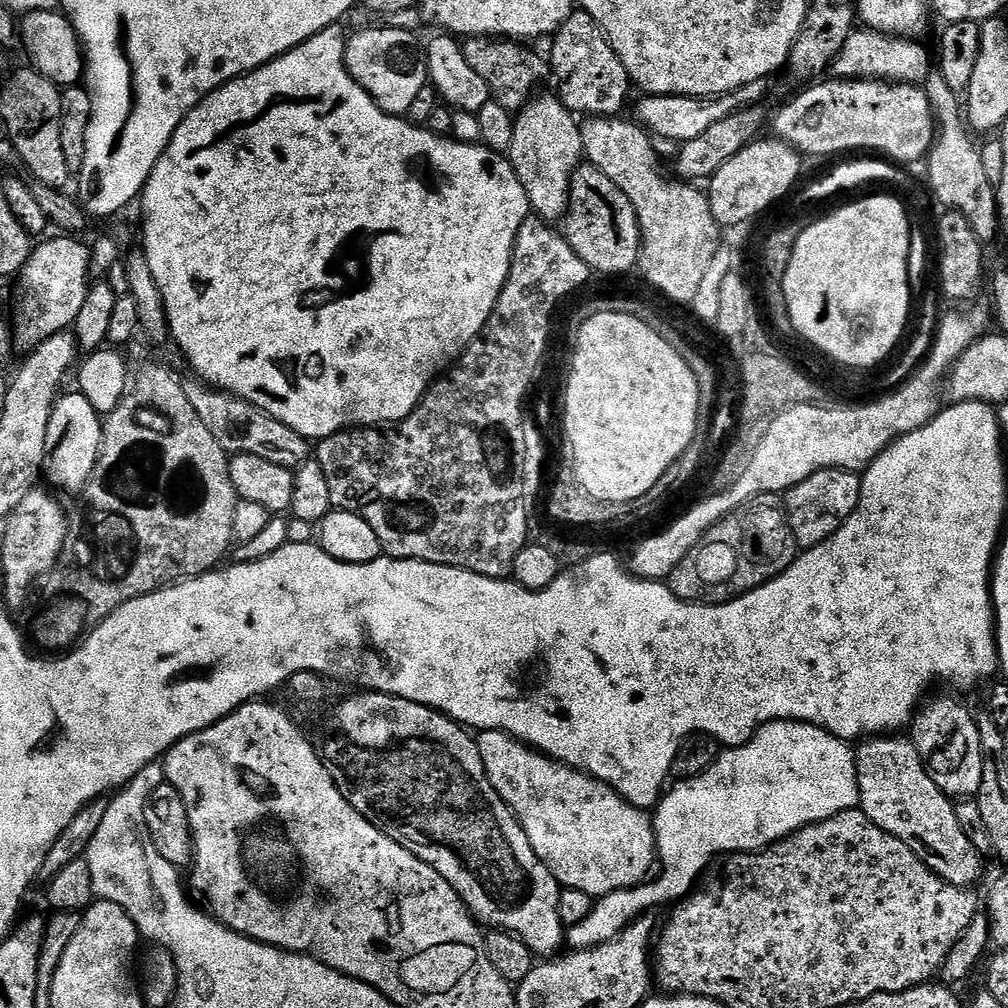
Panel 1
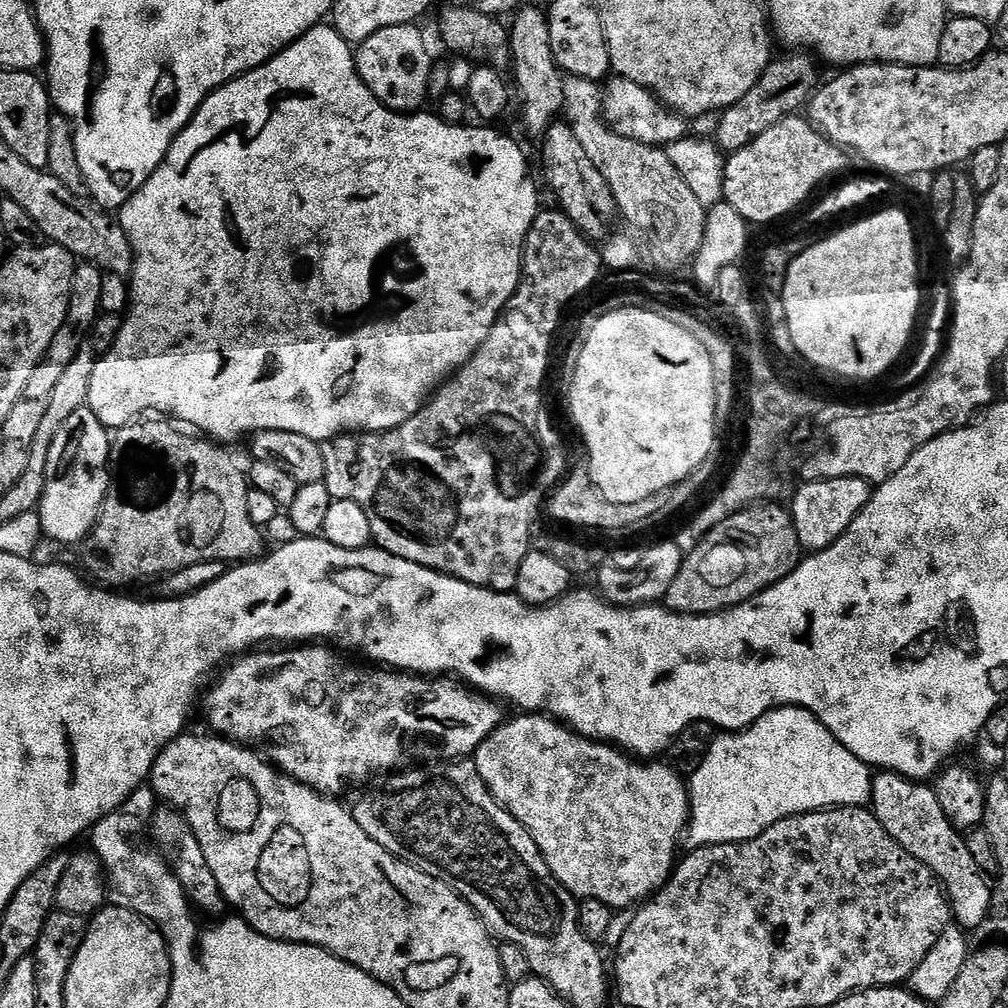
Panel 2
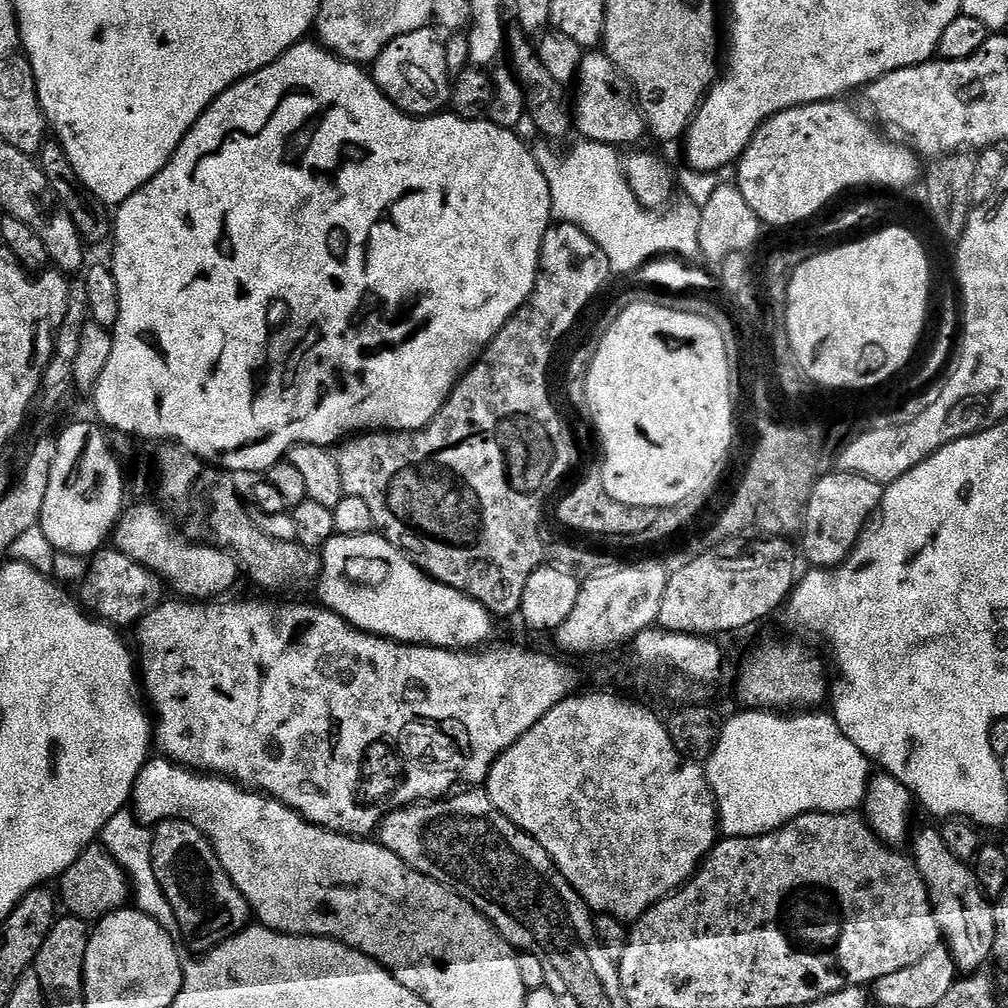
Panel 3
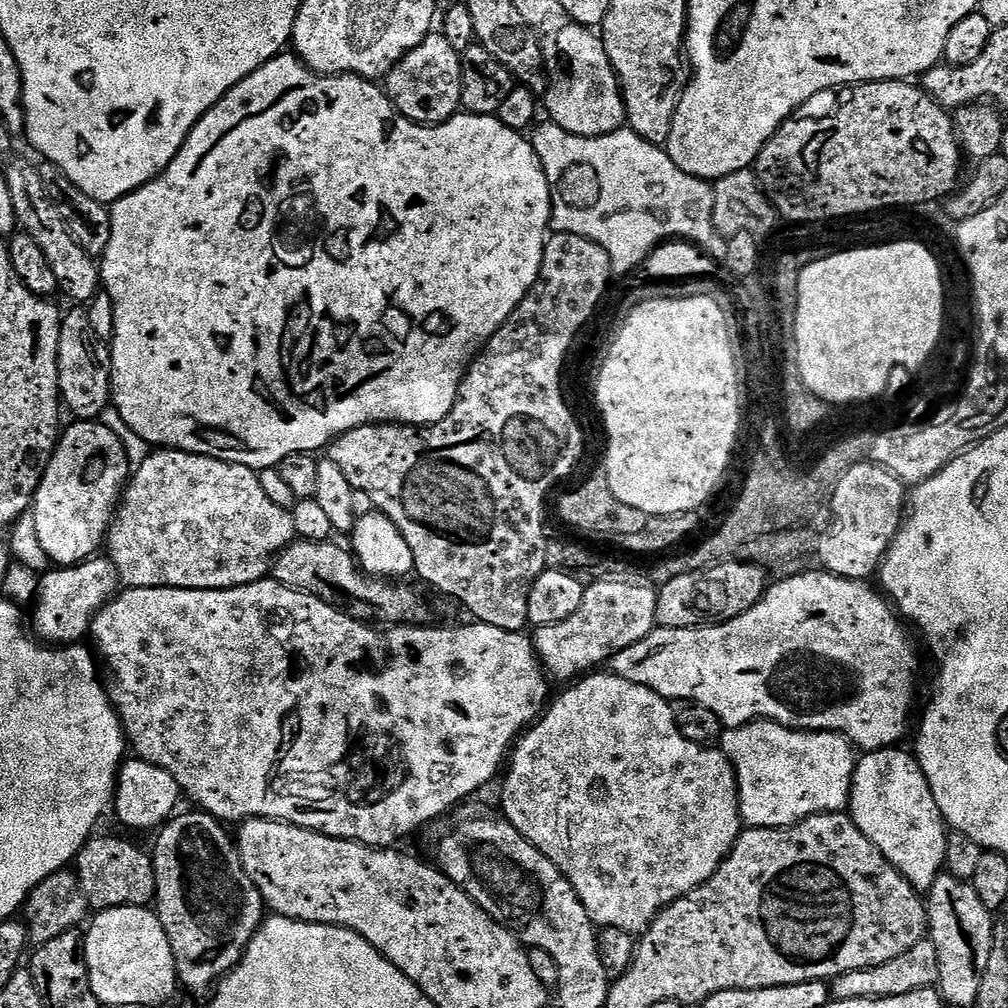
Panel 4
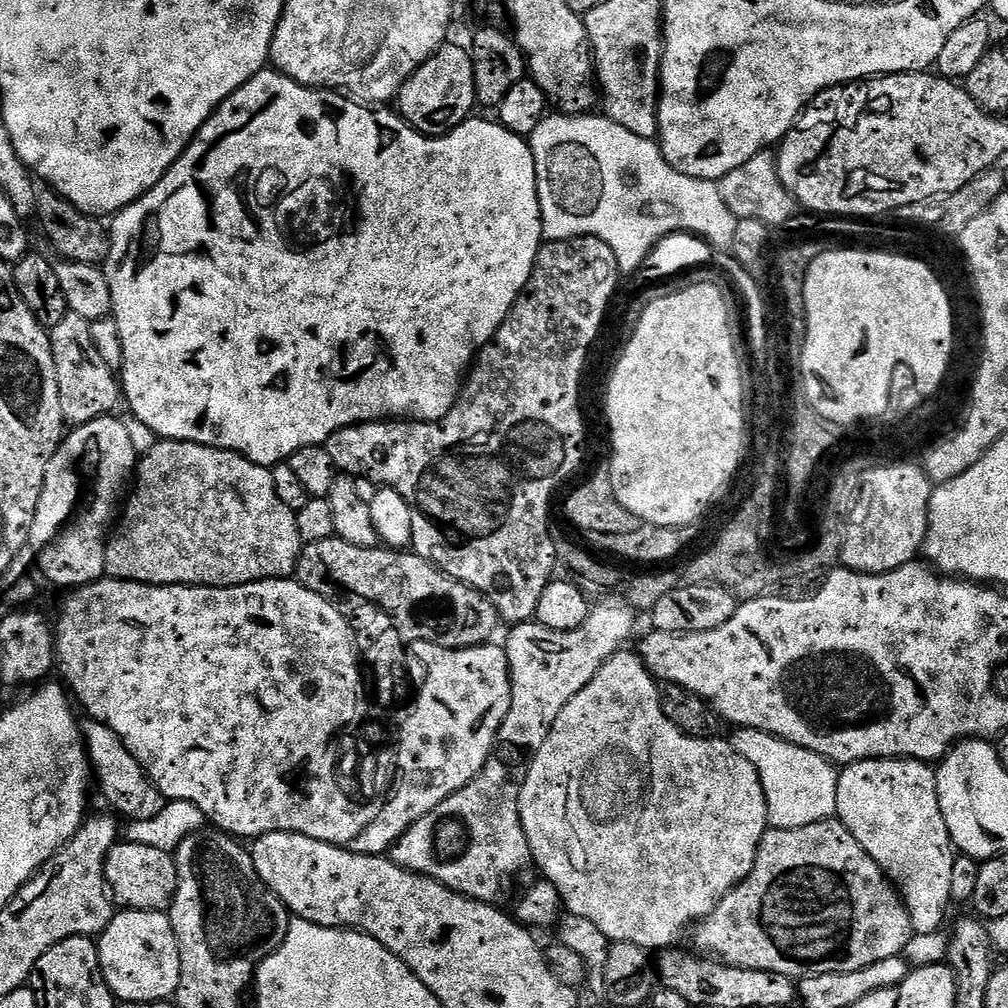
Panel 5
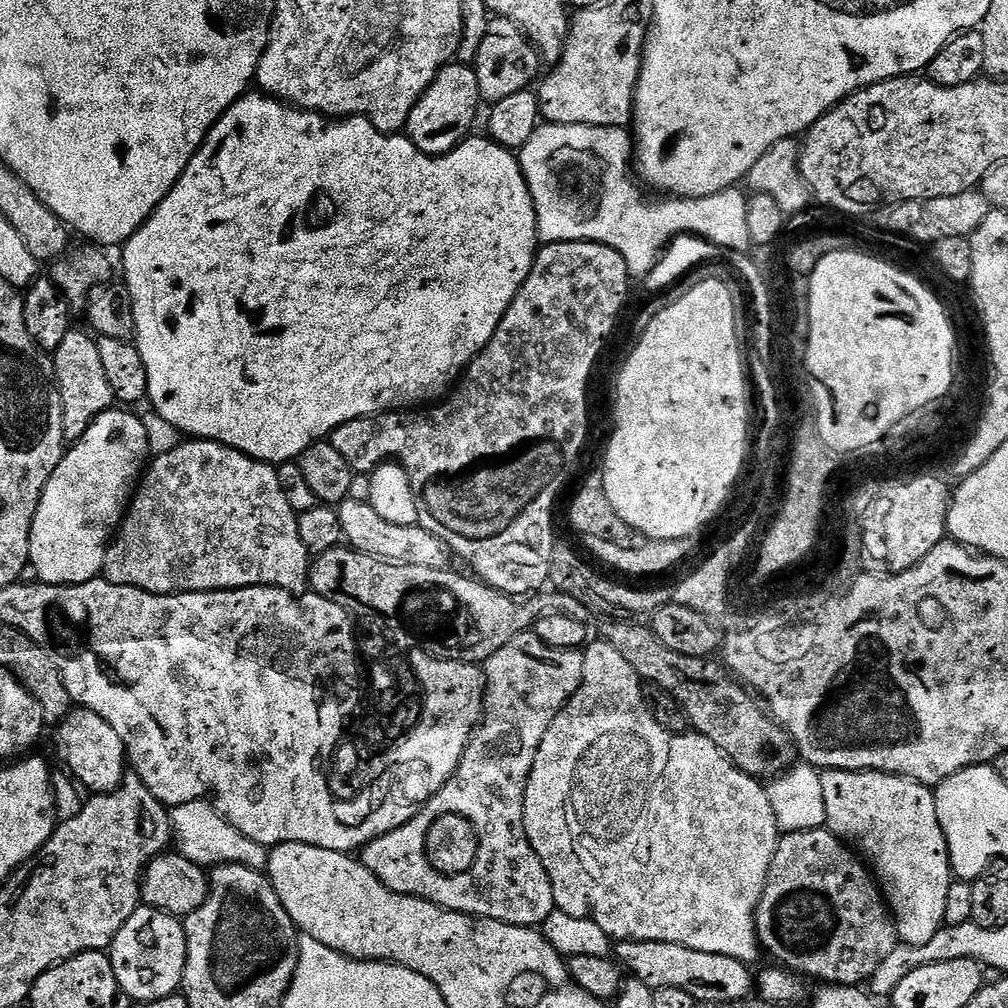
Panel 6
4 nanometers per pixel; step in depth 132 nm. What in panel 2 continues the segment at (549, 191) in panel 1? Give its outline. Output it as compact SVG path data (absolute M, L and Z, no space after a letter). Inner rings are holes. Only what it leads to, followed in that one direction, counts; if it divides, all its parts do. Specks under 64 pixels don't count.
M521 7L515 13L516 21L510 24L512 34L512 62L516 68L516 84L518 100L524 103L524 124L528 132L536 138L543 137L551 124L557 123L564 111L564 78L554 58L554 50L550 50L550 26L548 14L543 7Z

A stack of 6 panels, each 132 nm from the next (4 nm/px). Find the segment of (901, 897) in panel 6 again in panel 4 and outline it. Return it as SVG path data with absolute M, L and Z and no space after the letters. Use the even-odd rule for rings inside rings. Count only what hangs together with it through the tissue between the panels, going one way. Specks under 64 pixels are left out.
M899 747L883 748L863 753L857 759L856 769L852 771L852 794L848 798L847 811L858 830L912 883L917 892L924 894L945 871L944 859L950 832L915 755L911 751L900 751Z

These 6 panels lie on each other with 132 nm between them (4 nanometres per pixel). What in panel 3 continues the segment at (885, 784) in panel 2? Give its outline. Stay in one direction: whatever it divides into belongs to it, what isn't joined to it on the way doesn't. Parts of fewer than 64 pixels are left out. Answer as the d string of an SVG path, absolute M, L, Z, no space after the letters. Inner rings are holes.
M939 827L924 828L913 835L911 859L920 871L921 878L928 883L932 909L936 911L943 943L948 945L956 960L956 969L961 975L972 975L981 971L992 958L995 914L993 903L982 891L976 873L965 861L954 858L942 842Z

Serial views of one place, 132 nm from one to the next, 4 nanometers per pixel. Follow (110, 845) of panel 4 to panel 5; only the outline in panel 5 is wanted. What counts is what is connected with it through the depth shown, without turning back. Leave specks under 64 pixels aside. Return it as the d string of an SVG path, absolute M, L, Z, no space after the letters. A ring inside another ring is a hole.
M117 842L104 863L104 877L109 893L121 909L133 912L163 912L172 907L178 886L178 870L173 853L154 850L135 842Z

